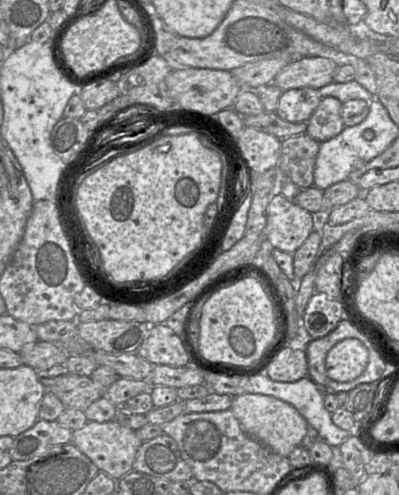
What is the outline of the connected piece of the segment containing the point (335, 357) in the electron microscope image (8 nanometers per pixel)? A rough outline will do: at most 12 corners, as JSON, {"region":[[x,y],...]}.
{"region":[[346,338],[328,351],[326,374],[352,382],[364,373],[366,346]]}

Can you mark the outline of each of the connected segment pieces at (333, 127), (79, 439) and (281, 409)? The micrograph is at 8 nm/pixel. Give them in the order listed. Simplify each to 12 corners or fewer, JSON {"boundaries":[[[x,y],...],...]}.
{"boundaries":[[[324,97],[307,121],[319,143],[344,128],[342,103]],[[114,420],[88,421],[73,443],[99,469],[120,479],[142,441]],[[244,393],[230,410],[248,436],[284,457],[305,418],[273,396]]]}

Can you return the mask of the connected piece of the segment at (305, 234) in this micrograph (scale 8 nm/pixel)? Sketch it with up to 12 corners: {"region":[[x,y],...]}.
{"region":[[281,194],[271,198],[264,237],[293,254],[317,217]]}

